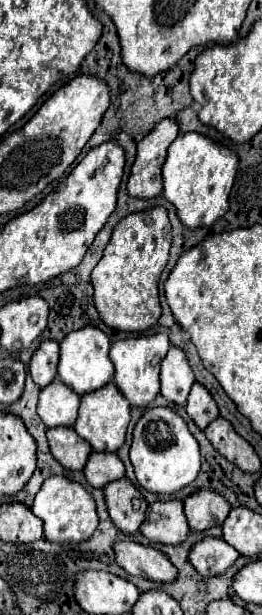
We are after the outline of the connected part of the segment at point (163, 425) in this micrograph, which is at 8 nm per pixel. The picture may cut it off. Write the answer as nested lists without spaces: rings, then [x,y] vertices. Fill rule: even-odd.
[[[147,408],[133,430],[131,464],[135,468],[137,482],[155,494],[173,494],[191,486],[201,470],[199,444],[189,432],[185,420],[171,408]]]

